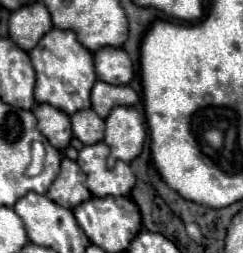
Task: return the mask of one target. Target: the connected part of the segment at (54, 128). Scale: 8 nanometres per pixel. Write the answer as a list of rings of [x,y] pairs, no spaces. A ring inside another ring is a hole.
[[[37,103],[31,111],[37,117],[37,129],[49,139],[49,143],[55,149],[65,149],[73,137],[69,115],[47,103]]]

